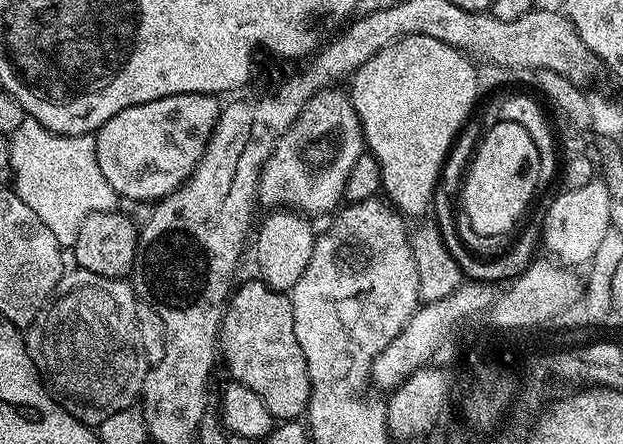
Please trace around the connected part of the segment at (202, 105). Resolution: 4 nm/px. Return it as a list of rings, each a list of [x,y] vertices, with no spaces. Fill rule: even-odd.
[[[181,93],[180,95],[168,95],[164,99],[156,99],[155,101],[128,107],[116,115],[112,115],[112,119],[108,119],[108,123],[104,123],[96,130],[96,159],[99,160],[100,170],[103,172],[104,178],[107,179],[117,196],[122,199],[127,197],[130,201],[150,201],[149,203],[154,203],[163,197],[167,197],[169,193],[175,192],[186,178],[193,173],[194,168],[197,167],[202,156],[206,153],[206,144],[209,143],[210,137],[213,135],[214,129],[220,120],[220,114],[218,114],[218,101],[219,98],[217,96],[208,93]]]

